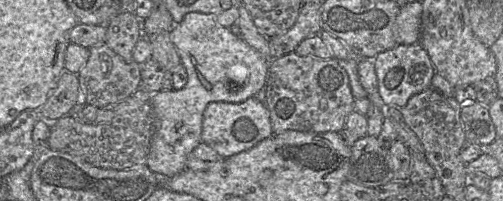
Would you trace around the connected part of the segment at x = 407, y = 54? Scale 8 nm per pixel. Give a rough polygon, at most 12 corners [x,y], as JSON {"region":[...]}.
{"region":[[420,43],[398,44],[373,62],[383,102],[399,109],[435,73]]}

